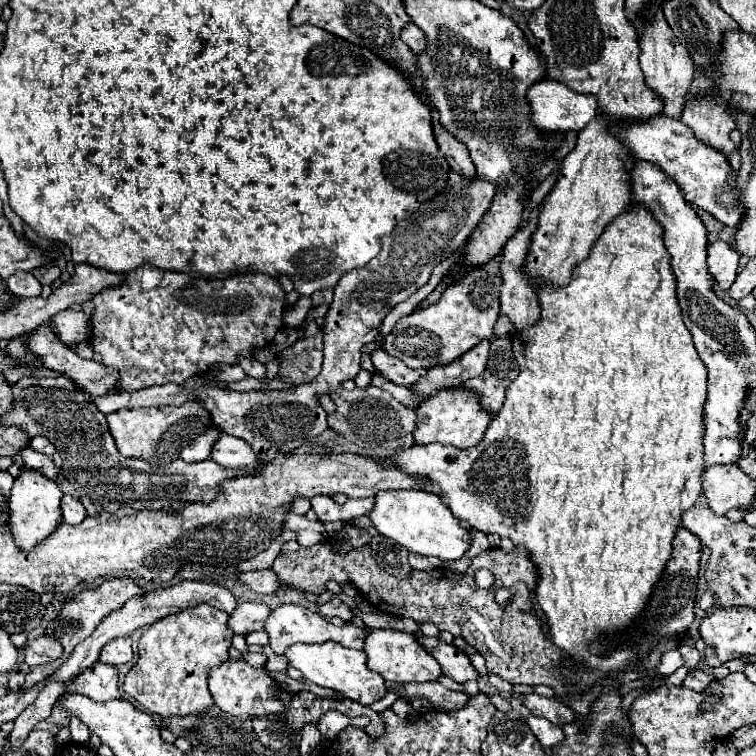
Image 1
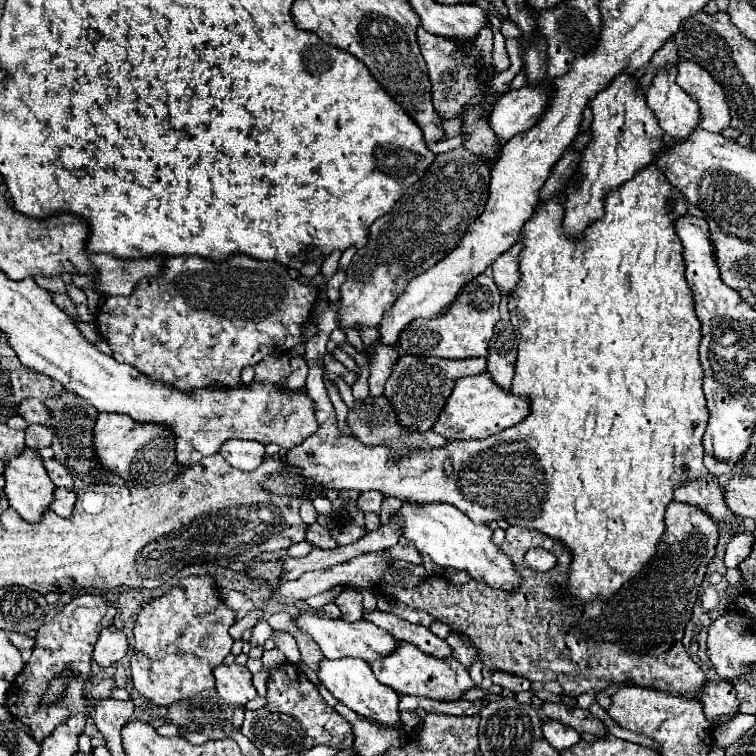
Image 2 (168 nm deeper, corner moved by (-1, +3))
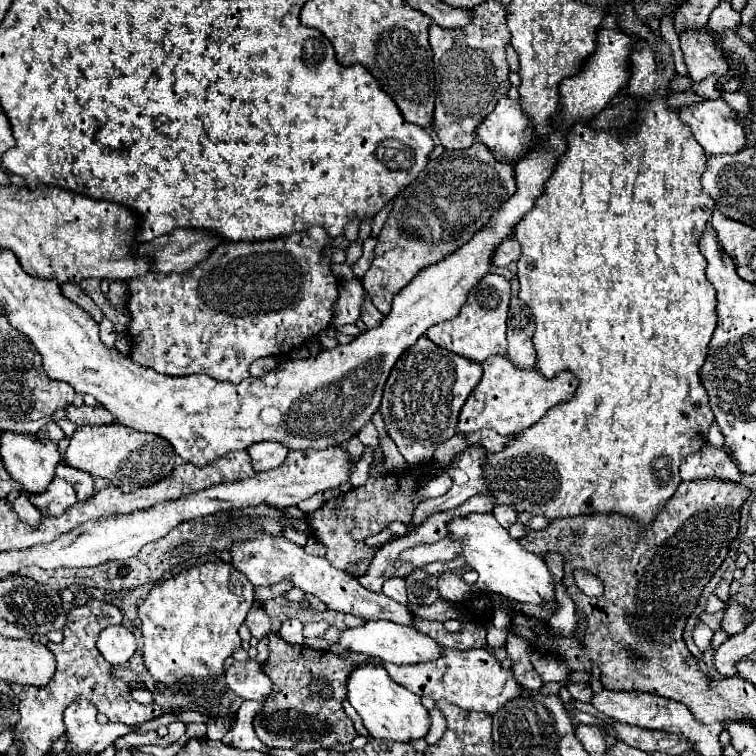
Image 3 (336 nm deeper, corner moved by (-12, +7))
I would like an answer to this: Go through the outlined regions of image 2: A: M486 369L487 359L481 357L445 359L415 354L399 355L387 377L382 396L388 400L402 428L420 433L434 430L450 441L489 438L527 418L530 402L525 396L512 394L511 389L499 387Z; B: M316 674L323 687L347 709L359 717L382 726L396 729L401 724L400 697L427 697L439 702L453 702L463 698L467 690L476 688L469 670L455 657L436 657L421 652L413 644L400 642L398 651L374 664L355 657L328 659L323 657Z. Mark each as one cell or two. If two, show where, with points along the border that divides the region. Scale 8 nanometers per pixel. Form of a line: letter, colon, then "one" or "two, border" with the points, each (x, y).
A: two, border (485, 371), (460, 377), (455, 382), (432, 429)
B: two, border (370, 665), (372, 673), (400, 696)

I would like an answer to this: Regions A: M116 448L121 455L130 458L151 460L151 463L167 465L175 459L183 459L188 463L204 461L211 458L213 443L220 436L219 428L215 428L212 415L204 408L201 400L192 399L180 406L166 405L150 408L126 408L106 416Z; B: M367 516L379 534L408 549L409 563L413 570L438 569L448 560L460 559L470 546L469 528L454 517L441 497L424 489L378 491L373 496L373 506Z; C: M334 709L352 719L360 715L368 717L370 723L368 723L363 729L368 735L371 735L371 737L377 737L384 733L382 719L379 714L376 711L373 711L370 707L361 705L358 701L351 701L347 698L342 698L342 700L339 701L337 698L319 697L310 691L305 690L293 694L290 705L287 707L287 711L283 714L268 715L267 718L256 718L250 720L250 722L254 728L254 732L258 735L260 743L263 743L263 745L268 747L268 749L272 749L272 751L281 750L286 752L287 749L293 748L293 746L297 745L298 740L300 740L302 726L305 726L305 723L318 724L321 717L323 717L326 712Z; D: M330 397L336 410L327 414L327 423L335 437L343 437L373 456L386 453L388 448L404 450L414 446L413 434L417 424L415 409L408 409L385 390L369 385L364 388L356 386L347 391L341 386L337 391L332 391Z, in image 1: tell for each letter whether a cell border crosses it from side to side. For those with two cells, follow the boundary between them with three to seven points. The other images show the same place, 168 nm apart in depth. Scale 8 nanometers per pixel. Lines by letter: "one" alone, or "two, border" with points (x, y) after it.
A: two, border (214, 428), (210, 427), (206, 431), (199, 433), (180, 452), (181, 457)
B: two, border (409, 552), (433, 555), (439, 557), (444, 562)
C: one
D: one

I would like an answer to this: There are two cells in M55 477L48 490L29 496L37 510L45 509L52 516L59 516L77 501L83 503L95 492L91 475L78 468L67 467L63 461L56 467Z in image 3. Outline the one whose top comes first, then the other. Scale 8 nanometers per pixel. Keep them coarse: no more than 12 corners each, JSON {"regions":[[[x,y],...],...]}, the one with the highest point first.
{"regions":[[[63,461],[56,467],[55,477],[67,480],[83,503],[92,496],[93,477]],[[56,478],[29,496],[37,510],[59,516],[76,504],[73,485]]]}

